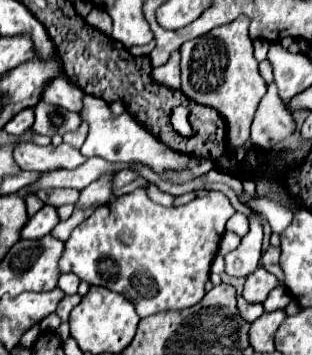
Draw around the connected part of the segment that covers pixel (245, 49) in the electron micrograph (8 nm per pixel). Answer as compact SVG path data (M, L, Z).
M238 16L234 22L218 26L204 36L192 38L180 46L182 92L194 102L218 110L218 114L228 122L228 144L232 150L244 148L250 140L254 112L266 94L266 82L258 72L258 60L254 58L248 26L248 18Z

